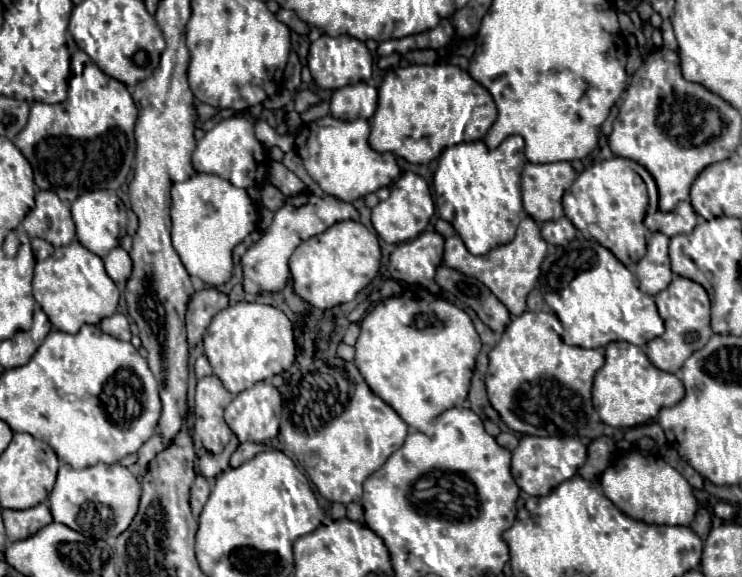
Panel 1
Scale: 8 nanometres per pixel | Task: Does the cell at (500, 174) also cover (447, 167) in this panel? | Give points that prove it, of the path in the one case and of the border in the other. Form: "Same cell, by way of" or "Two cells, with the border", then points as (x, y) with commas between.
Same cell, by way of (467, 153), (461, 173)

